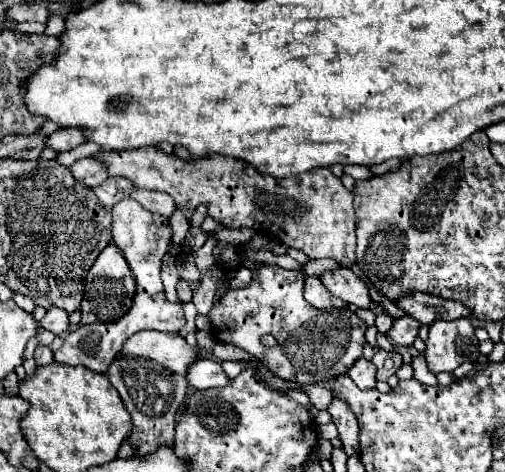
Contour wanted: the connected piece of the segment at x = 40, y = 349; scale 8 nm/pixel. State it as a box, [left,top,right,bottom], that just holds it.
[34,345,54,367]

